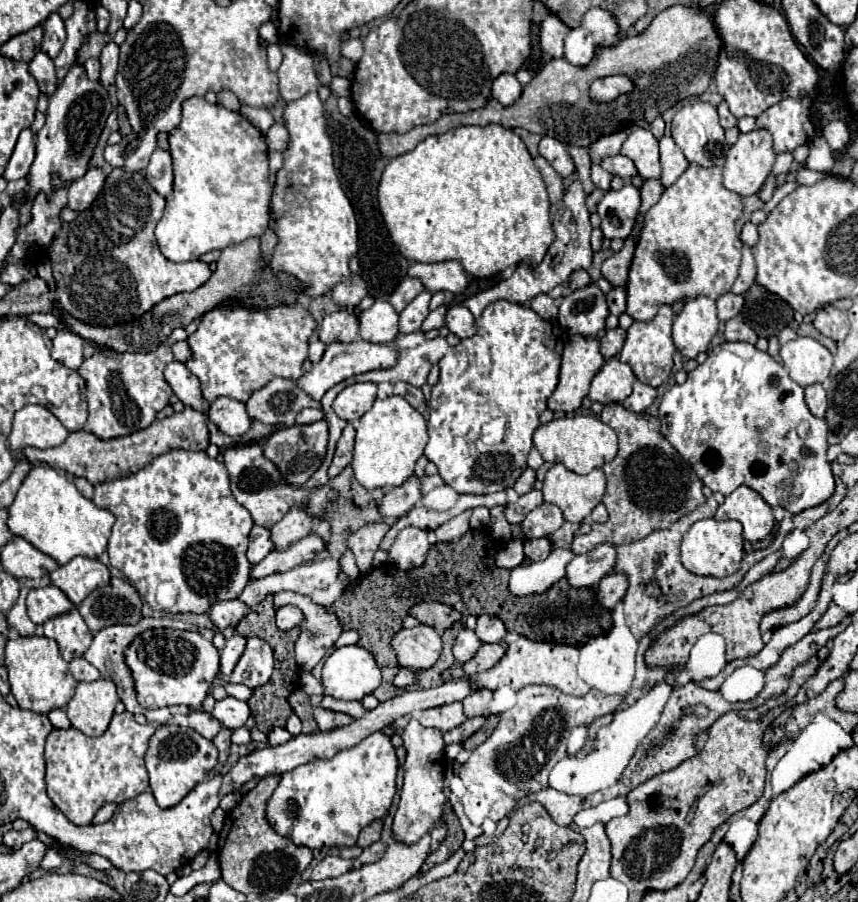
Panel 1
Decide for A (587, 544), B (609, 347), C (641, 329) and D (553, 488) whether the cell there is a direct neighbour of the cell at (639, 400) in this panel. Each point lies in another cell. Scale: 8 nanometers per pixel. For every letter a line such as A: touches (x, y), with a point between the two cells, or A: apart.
A: touches (631, 410)
B: apart
C: touches (645, 383)
D: apart

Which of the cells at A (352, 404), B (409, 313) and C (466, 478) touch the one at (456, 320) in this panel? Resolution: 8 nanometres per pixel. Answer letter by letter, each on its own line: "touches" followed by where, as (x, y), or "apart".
A: apart
B: apart
C: touches (473, 334)

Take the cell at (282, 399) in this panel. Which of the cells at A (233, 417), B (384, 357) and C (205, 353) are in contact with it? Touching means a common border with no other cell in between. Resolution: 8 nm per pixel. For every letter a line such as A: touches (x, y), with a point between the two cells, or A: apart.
A: touches (246, 412)
B: touches (306, 393)
C: touches (268, 383)

